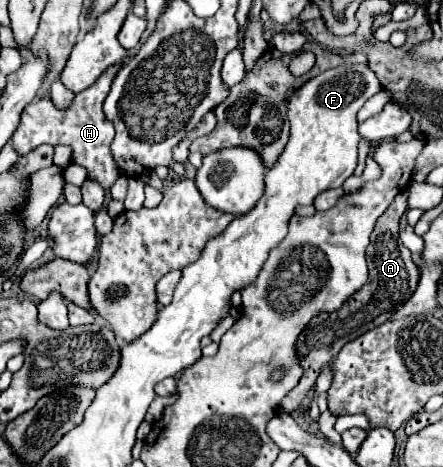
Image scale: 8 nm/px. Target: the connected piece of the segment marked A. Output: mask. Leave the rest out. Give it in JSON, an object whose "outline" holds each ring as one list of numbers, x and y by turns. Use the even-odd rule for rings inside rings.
{"outline":[[399,193,393,199,393,203,387,207,387,211,381,215,379,223,371,233,371,243,367,245,367,267,369,267,371,289,359,289,335,313,321,313,313,317,307,329,303,329,303,333,299,335,297,357,299,357,299,365,303,367,303,375,297,387,283,399,281,409,285,413,291,413,293,409,299,407,301,399,315,385,315,379,319,377,321,369,327,363,331,363,331,359,339,353,339,349,347,341,353,341,355,337,361,337,369,329,381,325,385,321,385,315,399,309,399,305,403,305,403,301,407,301,415,291,419,281,419,269,411,259,411,251,405,249,403,243,399,241,399,219,405,211,407,211,407,193]]}

